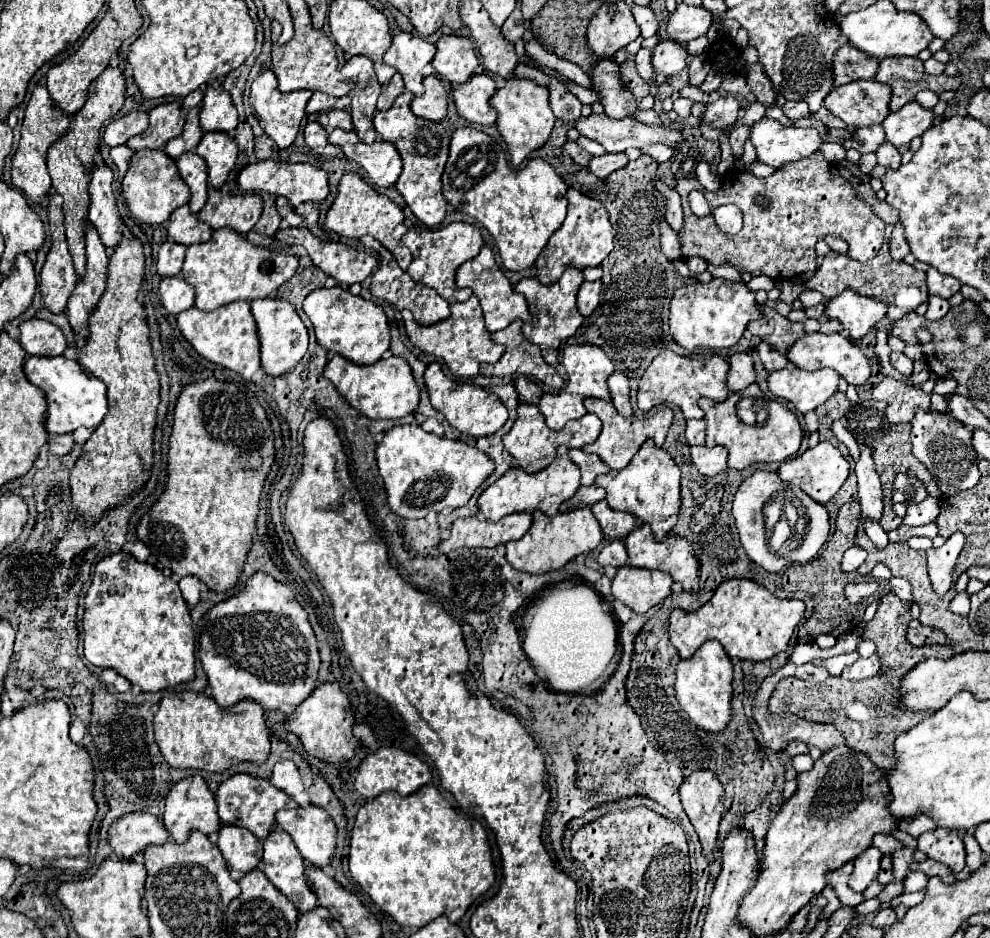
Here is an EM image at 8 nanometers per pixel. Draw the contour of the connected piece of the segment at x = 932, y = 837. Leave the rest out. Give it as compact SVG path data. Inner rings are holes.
M948 830L924 832L918 838L918 850L922 850L928 858L950 866L954 872L960 872L966 866L966 852L960 834Z

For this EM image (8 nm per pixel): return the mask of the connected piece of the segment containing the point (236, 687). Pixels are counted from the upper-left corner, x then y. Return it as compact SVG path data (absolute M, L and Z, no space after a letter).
M254 572L248 582L236 590L230 598L212 606L200 624L200 662L208 676L208 684L212 688L212 698L222 706L232 706L240 698L250 698L254 702L264 704L264 708L280 708L280 706L298 706L308 694L318 686L316 674L320 666L320 656L316 648L316 636L308 622L304 608L298 604L294 592L268 576L266 572Z

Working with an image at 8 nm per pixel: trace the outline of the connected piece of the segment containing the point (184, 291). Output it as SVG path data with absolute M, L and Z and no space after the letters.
M180 276L162 278L160 296L168 314L180 314L194 306L194 288L186 284Z

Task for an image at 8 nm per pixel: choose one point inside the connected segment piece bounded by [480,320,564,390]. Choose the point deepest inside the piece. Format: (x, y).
(521, 357)

